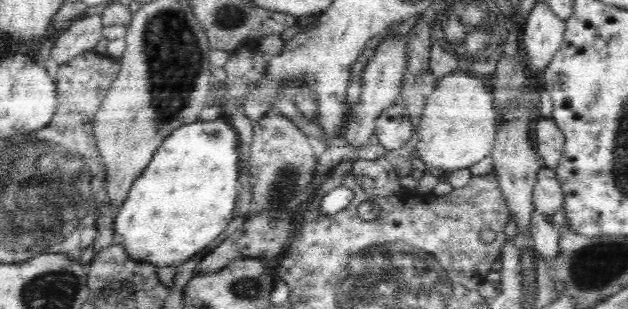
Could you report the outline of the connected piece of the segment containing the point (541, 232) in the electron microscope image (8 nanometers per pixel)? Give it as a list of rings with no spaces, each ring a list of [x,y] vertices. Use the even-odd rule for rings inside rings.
[[[533,211],[531,215],[530,233],[534,249],[543,259],[555,259],[559,255],[559,232],[553,228],[551,217],[541,211]]]

